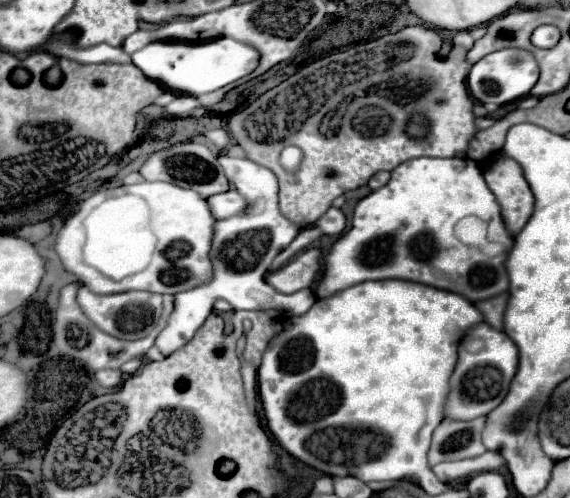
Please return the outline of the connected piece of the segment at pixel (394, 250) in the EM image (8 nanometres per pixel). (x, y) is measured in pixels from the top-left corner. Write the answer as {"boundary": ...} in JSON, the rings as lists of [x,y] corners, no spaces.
{"boundary":[[[421,156],[399,164],[383,188],[359,200],[353,214],[353,228],[339,236],[323,256],[323,272],[315,288],[317,298],[329,298],[367,280],[389,278],[449,290],[471,302],[505,292],[509,284],[503,266],[505,256],[487,258],[453,236],[453,226],[465,216],[487,220],[491,242],[503,242],[507,248],[513,244],[479,162],[469,158]]]}

